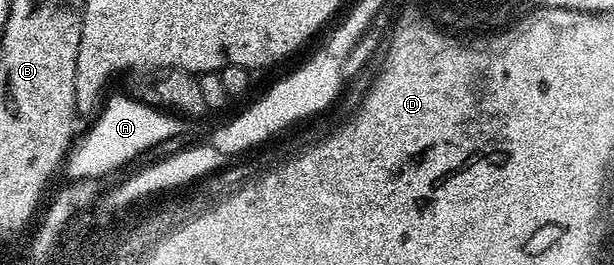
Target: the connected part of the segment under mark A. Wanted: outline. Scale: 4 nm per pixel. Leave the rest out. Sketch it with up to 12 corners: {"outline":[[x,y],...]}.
{"outline":[[106,98],[65,173],[103,177],[182,133],[174,114]]}

